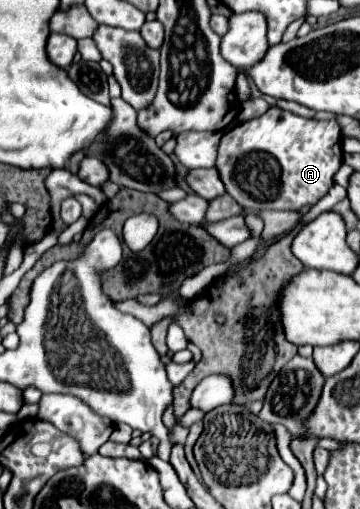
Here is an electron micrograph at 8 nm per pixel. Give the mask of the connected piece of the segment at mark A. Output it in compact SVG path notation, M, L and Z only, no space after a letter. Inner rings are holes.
M276 106L268 108L262 116L254 118L254 120L248 120L248 122L242 122L236 128L228 130L222 136L222 142L220 142L220 148L218 148L218 160L216 160L216 168L220 172L220 178L222 178L228 194L246 210L300 210L302 206L316 204L334 184L334 174L338 172L340 166L342 166L342 130L340 130L340 124L336 120L310 120L310 118L302 118L302 116L296 116L292 112L280 110Z

